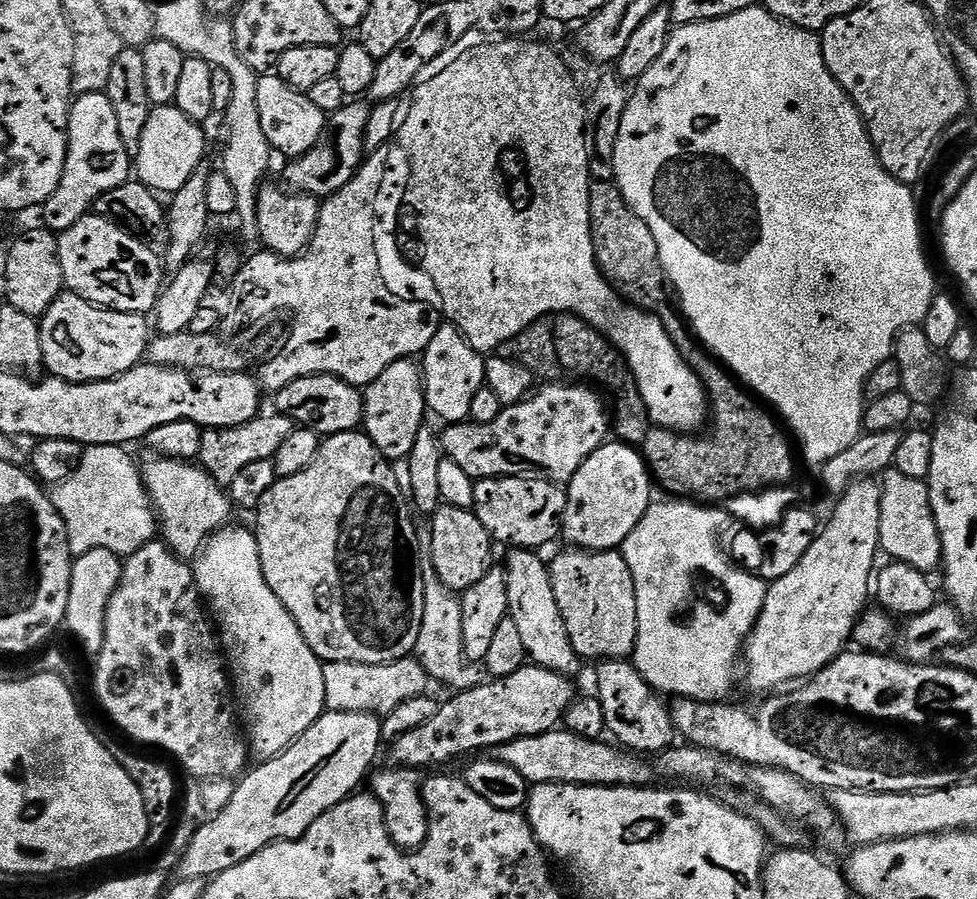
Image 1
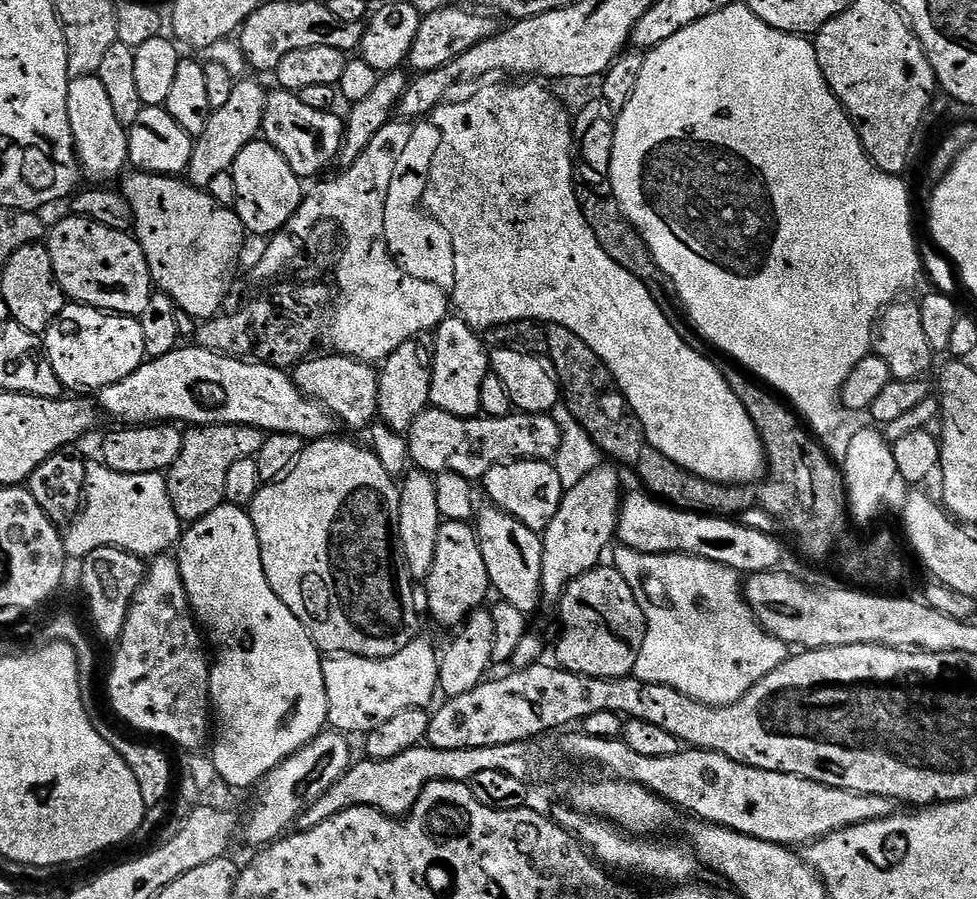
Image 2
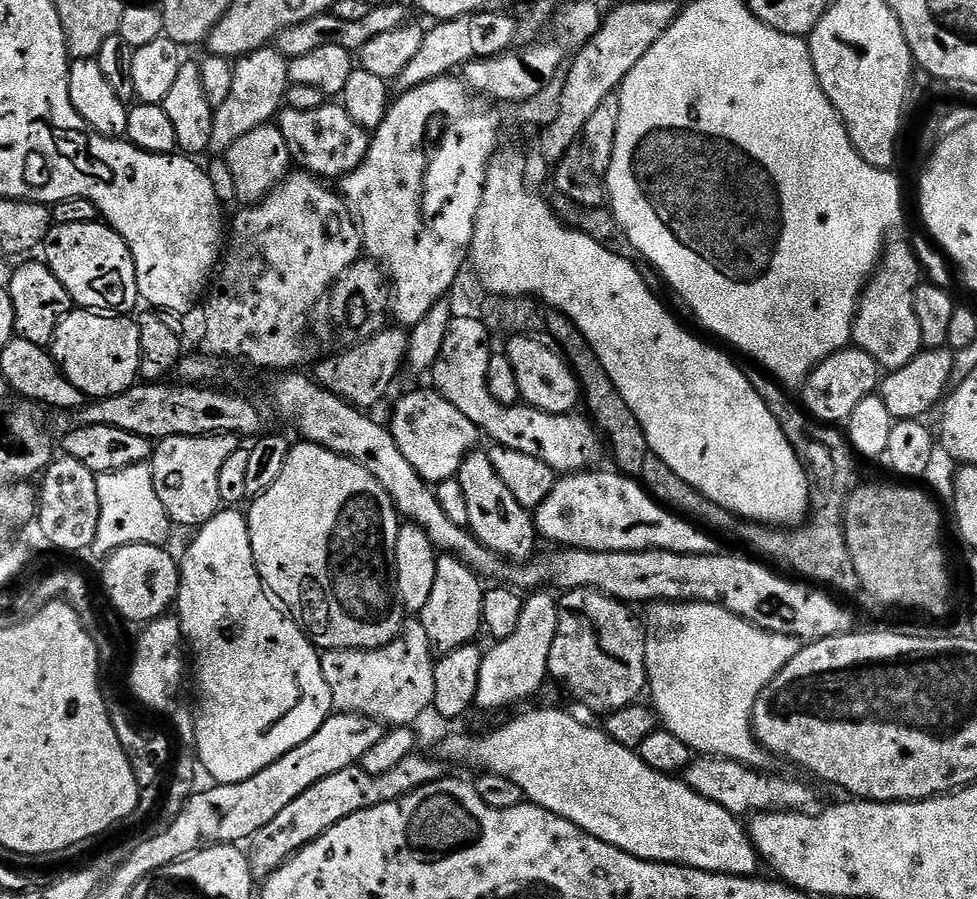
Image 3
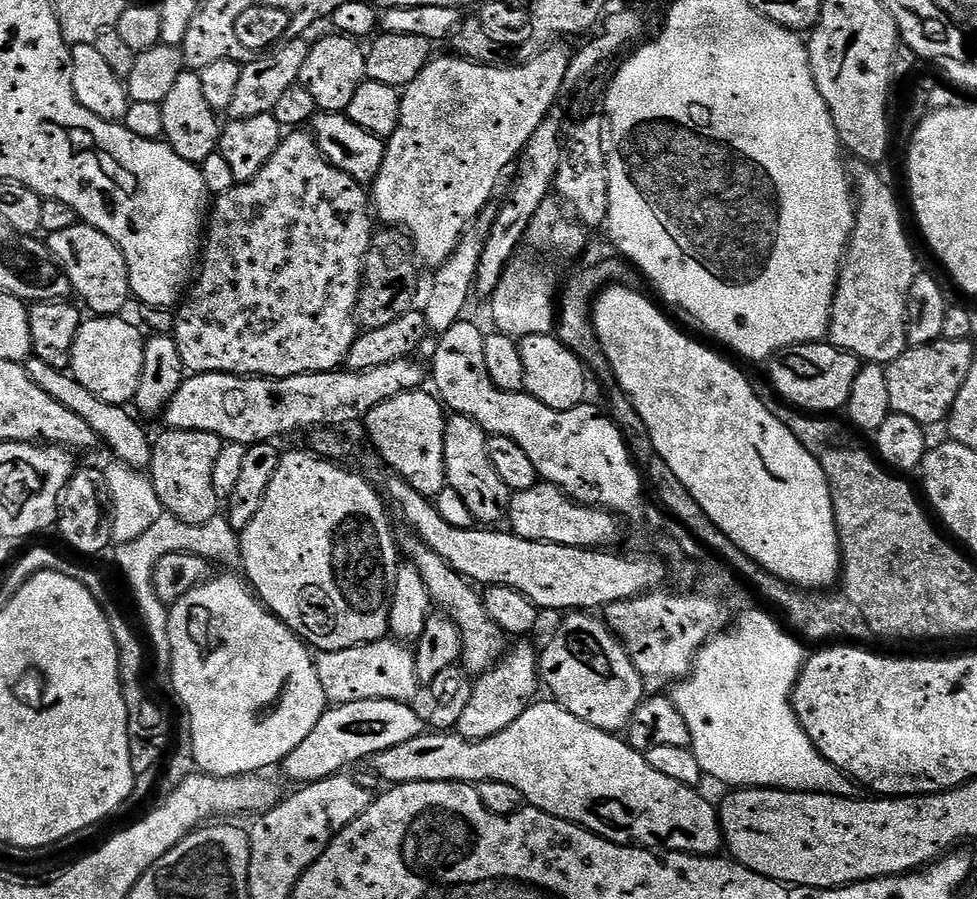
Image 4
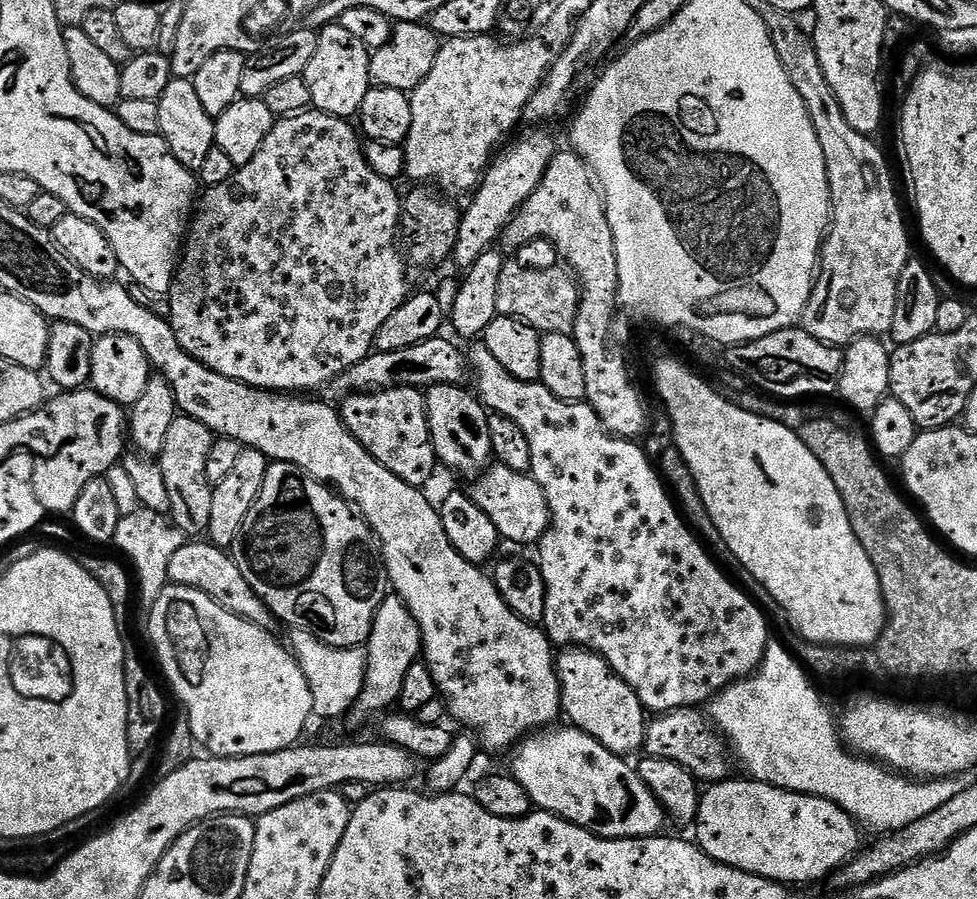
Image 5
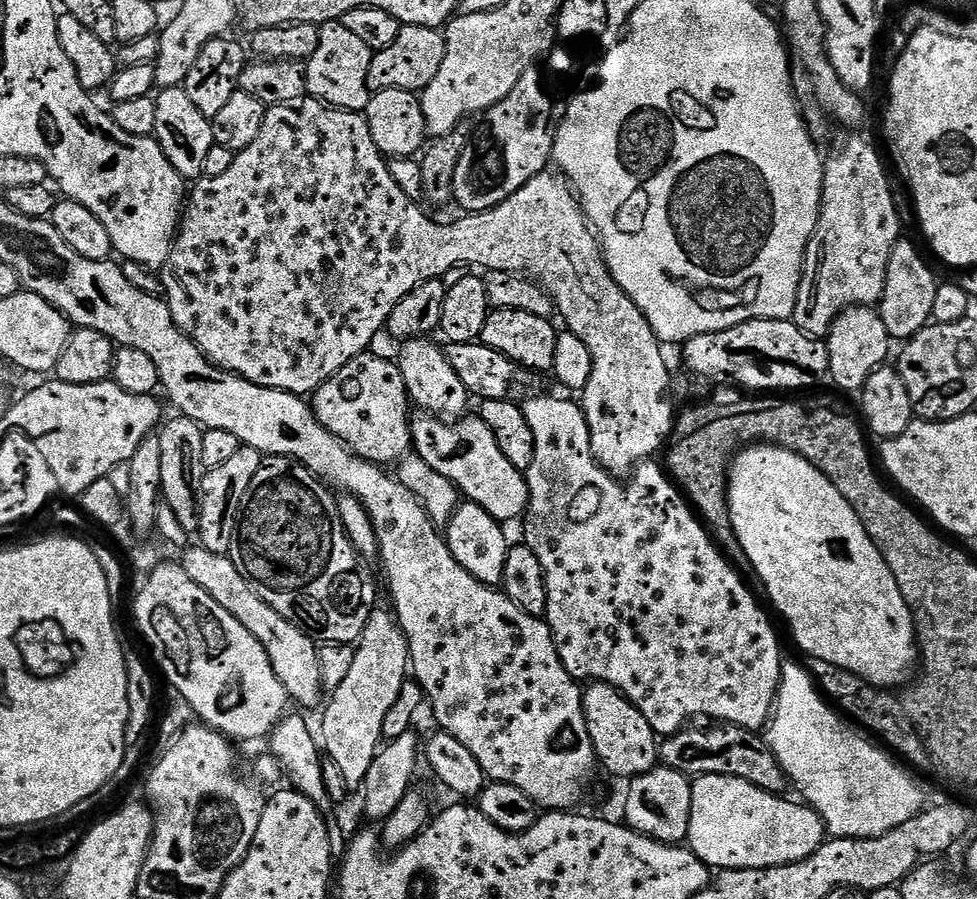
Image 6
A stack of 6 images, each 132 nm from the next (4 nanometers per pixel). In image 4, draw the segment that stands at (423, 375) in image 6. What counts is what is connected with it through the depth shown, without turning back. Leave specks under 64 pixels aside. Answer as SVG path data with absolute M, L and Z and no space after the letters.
M452 414L445 419L444 435L444 469L446 470L447 487L458 490L462 502L470 509L473 521L484 526L496 526L508 514L508 507L513 493L508 491L506 482L498 478L494 466L490 462L490 454L486 454L489 435L477 420L471 420L459 414Z

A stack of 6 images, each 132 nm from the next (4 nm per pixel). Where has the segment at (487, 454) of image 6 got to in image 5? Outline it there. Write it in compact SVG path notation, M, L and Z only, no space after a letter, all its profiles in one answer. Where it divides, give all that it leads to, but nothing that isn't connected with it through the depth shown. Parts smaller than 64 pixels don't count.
M499 462L493 463L484 469L479 476L471 481L470 495L476 503L494 522L498 534L505 541L512 544L532 544L539 541L540 535L548 529L548 507L546 496L542 494L542 486L531 474L515 472L510 466Z

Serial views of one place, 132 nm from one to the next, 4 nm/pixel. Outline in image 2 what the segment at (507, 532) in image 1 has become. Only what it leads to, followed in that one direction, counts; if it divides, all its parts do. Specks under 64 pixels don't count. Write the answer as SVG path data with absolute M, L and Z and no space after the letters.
M510 460L495 464L486 470L482 487L495 507L518 518L522 526L530 526L530 530L541 534L550 526L565 494L555 463L546 460Z

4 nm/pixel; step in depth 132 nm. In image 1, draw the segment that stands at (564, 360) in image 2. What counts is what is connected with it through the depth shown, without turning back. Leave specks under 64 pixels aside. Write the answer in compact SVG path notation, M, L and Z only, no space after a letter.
M560 314L555 317L555 338L556 353L560 359L560 367L565 373L568 372L580 382L587 382L589 385L595 386L597 389L603 390L616 403L616 412L614 408L614 432L617 437L625 444L633 446L642 446L646 442L646 434L650 434L650 430L654 427L648 418L646 410L646 402L642 402L642 394L636 385L634 374L630 370L628 363L624 361L622 353L608 341L607 336L603 336L597 328L590 322L586 322L582 316L574 316L571 314Z

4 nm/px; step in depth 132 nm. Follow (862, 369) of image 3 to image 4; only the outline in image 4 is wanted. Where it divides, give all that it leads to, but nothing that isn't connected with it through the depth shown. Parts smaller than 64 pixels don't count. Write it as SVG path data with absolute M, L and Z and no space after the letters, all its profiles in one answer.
M817 342L784 348L767 361L766 367L773 386L785 396L781 397L789 405L812 414L836 414L832 412L839 408L841 411L848 403L850 386L854 386L862 361L854 354L835 348L830 342Z

